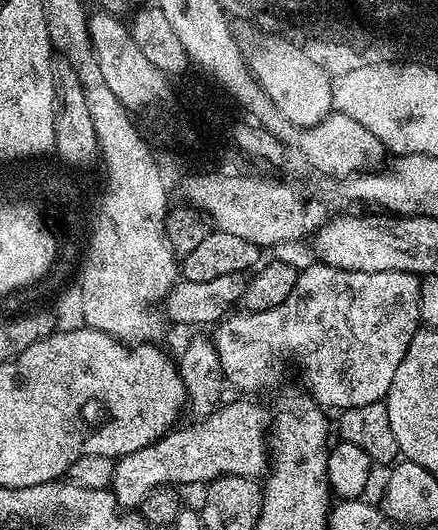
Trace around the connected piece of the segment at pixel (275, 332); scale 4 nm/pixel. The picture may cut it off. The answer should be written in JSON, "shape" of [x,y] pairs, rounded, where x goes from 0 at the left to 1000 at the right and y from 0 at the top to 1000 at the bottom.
{"shape":[[[719,498],[683,515],[676,543],[667,543],[667,558],[658,558],[648,574],[630,574],[630,581],[610,585],[543,591],[509,600],[486,617],[484,628],[507,702],[523,726],[527,721],[555,745],[589,747],[580,743],[635,721],[626,668],[635,675],[674,675],[699,704],[696,734],[705,749],[737,770],[765,766],[765,775],[779,777],[879,753],[895,709],[904,709],[904,694],[913,694],[913,679],[922,679],[922,664],[932,664],[941,634],[959,621],[963,532],[957,519],[920,509],[804,517],[774,513],[763,502]]]}

